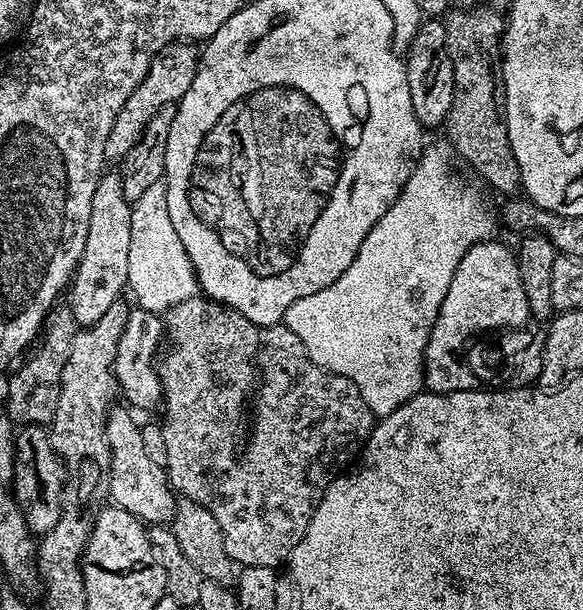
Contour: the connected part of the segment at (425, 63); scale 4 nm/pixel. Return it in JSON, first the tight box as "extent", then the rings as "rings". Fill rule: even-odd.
{"extent":[405,17,453,128],"rings":[[[427,17],[419,26],[417,37],[413,37],[411,47],[405,52],[407,80],[409,81],[409,101],[413,101],[413,113],[420,127],[442,128],[453,105],[453,61],[447,52],[447,25],[442,18]]]}

